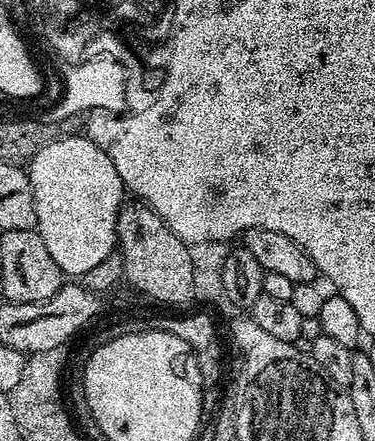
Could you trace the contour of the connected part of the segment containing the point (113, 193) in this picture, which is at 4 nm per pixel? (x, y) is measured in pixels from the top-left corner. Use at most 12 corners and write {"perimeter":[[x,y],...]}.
{"perimeter":[[87,136],[27,167],[36,228],[66,276],[117,249],[126,198]]}

